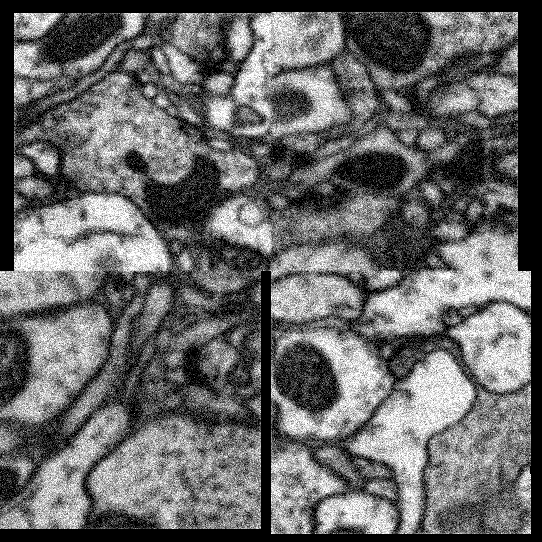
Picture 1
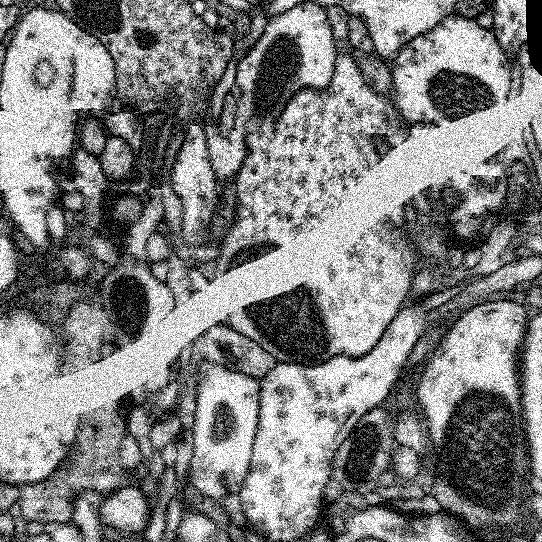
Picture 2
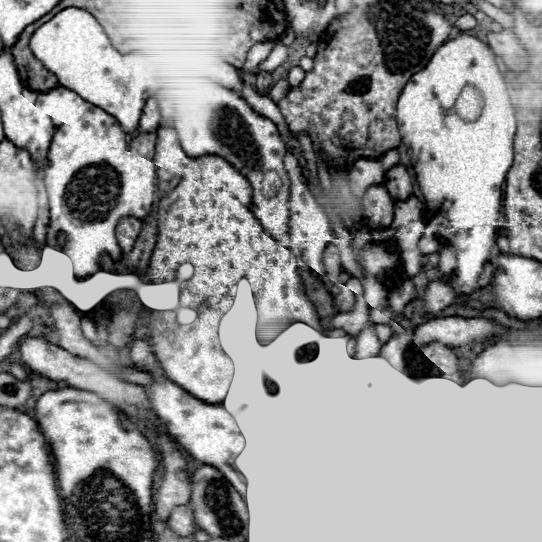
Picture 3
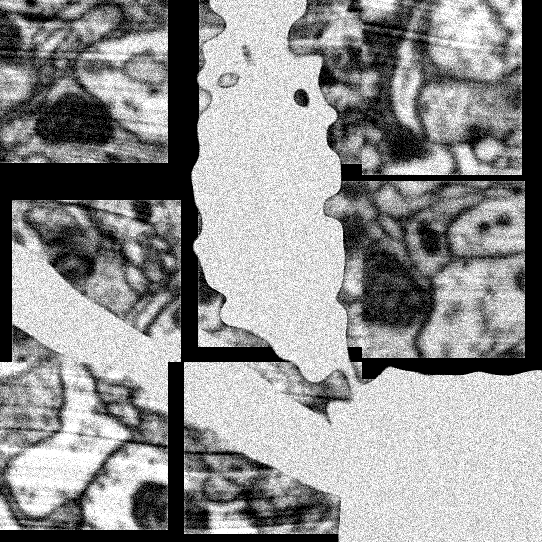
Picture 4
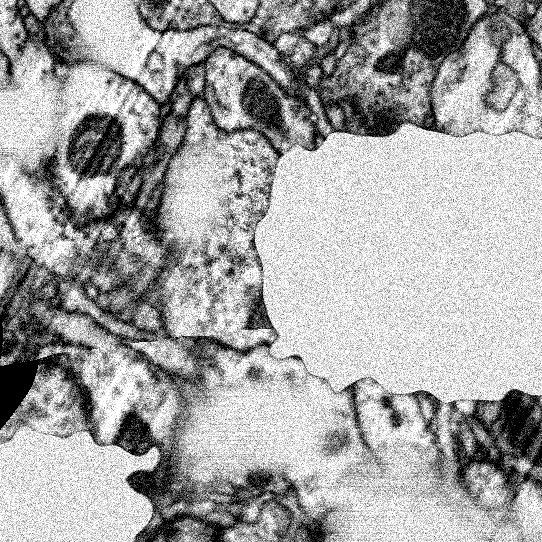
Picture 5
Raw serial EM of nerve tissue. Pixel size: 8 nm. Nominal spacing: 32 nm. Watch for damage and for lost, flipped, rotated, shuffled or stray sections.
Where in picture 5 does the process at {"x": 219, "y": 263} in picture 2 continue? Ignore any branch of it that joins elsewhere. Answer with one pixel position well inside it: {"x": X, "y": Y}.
{"x": 244, "y": 278}

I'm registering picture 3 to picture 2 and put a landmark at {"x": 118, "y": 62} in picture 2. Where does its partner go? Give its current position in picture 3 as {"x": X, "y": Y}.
{"x": 392, "y": 104}

